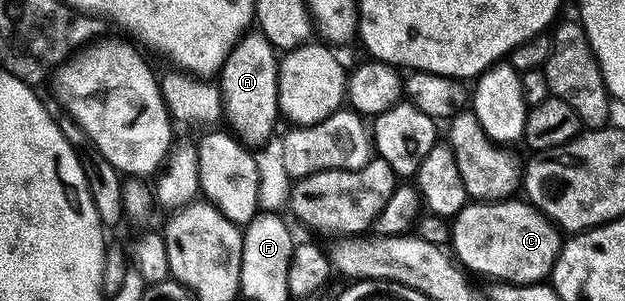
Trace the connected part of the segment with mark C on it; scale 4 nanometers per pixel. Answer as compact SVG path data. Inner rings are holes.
M517 200L473 201L465 204L457 212L456 217L452 218L451 249L456 260L470 274L482 273L485 277L494 277L492 279L494 282L511 285L536 285L552 274L554 263L557 262L563 244L560 230L549 218L538 212L535 206L529 204L528 200Z

